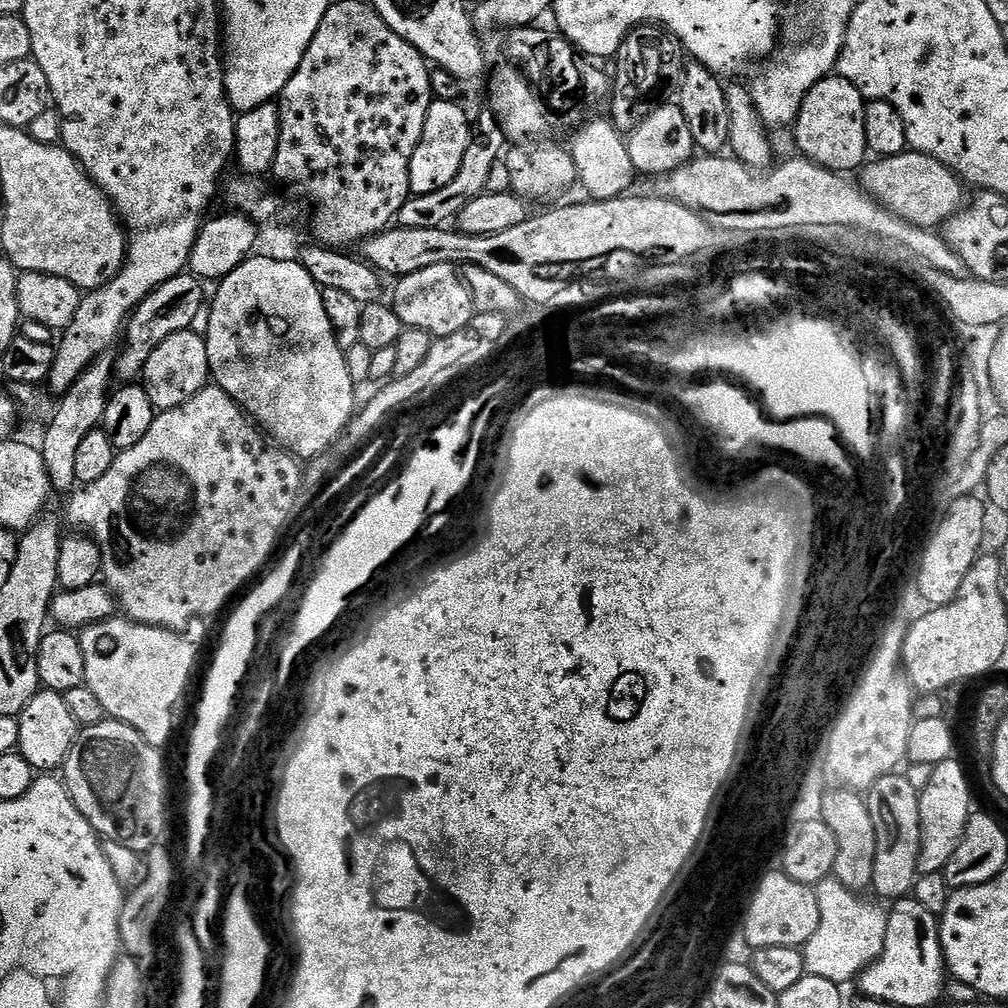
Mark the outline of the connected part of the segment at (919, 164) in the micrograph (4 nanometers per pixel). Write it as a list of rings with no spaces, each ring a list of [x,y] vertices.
[[[905,150],[899,155],[876,158],[871,162],[872,165],[869,163],[863,169],[864,191],[907,224],[913,224],[916,228],[937,229],[963,205],[964,186],[960,178],[944,163],[929,155]]]

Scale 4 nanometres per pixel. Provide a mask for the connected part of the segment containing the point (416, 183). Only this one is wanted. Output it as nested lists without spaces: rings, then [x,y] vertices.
[[[433,99],[430,110],[426,114],[418,148],[408,160],[413,196],[425,196],[434,194],[434,190],[442,190],[446,182],[454,180],[454,174],[458,174],[462,166],[462,158],[466,158],[466,146],[470,146],[474,128],[468,125],[468,116],[464,113],[463,106],[458,103],[455,99]]]

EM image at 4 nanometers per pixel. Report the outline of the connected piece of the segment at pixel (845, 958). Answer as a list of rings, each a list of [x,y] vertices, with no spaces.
[[[834,878],[815,885],[818,898],[818,930],[803,946],[804,971],[818,978],[830,978],[841,986],[855,981],[882,954],[886,942],[888,918],[885,909],[875,908],[863,895],[842,886]]]

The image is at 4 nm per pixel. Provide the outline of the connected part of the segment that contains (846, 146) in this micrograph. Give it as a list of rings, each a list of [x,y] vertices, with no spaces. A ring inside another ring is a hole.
[[[839,74],[819,80],[806,94],[800,113],[794,121],[796,148],[800,151],[797,153],[803,159],[812,160],[831,172],[852,174],[856,167],[859,169],[865,163],[864,156],[868,152],[864,122],[865,103],[864,95]]]

